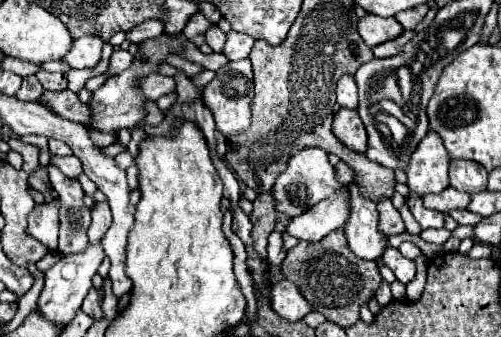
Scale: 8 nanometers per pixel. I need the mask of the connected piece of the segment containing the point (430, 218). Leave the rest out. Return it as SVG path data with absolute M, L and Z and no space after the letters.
M411 196L409 210L415 216L415 220L419 222L421 230L427 230L427 228L443 228L443 214L441 212L435 212L435 210L423 208L419 196Z

